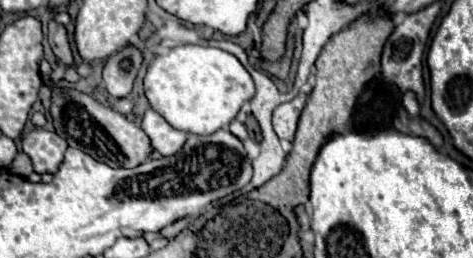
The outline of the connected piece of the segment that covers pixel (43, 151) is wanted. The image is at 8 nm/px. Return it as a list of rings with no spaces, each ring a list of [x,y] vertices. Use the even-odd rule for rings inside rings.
[[[35,128],[23,136],[23,152],[33,160],[33,166],[39,174],[55,172],[63,160],[67,142],[45,128]]]

